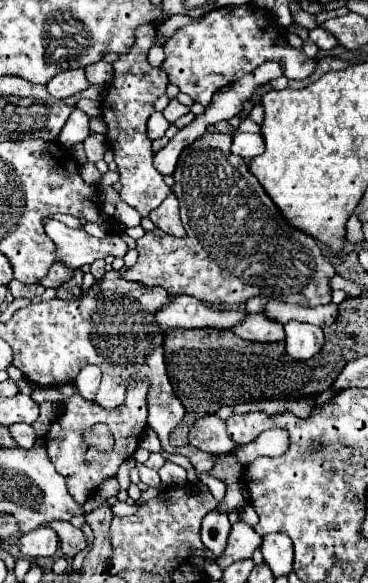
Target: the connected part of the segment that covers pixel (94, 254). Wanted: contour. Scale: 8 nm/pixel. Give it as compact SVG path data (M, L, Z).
M51 217L45 219L45 233L55 243L57 261L71 269L79 269L87 263L91 265L95 259L105 259L109 255L123 257L127 253L127 245L119 235L95 239L83 229L71 229Z

